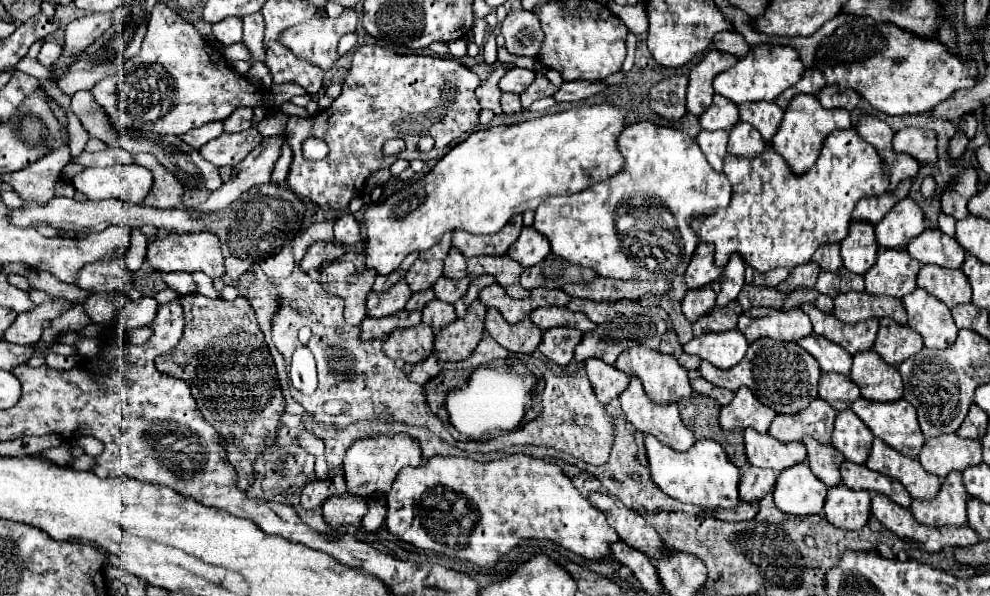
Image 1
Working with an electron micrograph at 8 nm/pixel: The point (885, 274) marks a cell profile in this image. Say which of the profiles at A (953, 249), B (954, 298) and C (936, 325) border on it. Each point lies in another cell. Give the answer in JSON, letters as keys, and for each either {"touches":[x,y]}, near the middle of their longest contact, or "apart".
{"A":{"touches":[912,256]},"B":{"touches":[917,274]},"C":{"touches":[909,292]}}

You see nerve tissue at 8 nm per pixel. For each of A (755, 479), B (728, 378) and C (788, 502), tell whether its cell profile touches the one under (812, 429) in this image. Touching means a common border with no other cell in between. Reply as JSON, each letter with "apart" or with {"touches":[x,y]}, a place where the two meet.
{"A":"apart","B":{"touches":[798,411]},"C":"apart"}

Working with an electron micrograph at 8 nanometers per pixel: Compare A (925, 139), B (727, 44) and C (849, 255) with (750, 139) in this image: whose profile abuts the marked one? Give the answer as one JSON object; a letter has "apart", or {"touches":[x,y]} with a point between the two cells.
{"A":"apart","B":"apart","C":"apart"}

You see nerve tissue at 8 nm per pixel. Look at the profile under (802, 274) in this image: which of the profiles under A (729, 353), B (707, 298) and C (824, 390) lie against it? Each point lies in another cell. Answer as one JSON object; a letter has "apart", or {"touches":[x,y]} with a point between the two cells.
{"A":"apart","B":"apart","C":"apart"}

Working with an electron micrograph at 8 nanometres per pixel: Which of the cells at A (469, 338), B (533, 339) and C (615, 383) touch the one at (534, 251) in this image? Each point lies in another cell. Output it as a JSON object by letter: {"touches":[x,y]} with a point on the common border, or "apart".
{"A":"apart","B":"apart","C":"apart"}

